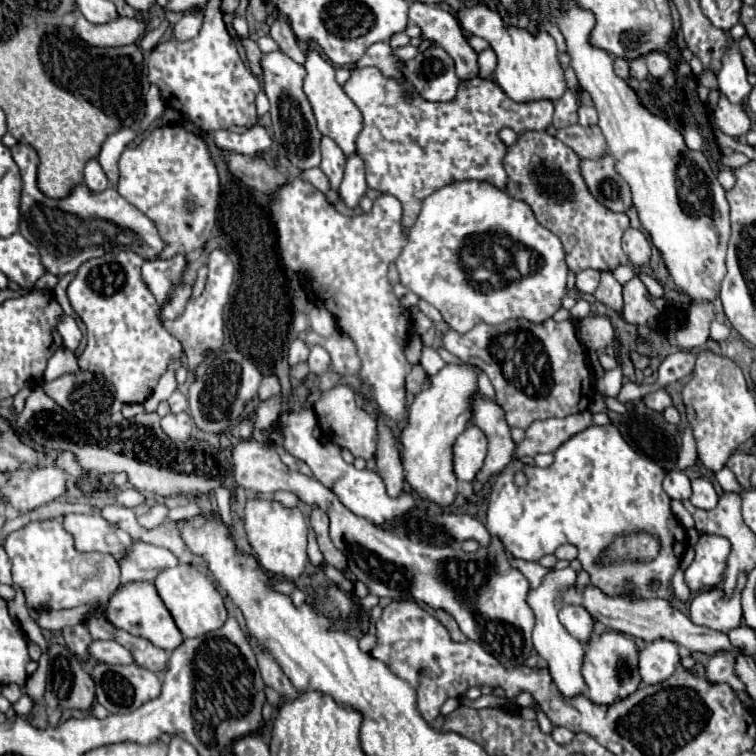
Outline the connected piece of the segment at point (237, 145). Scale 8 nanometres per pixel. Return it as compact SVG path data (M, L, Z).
M260 124L252 126L244 134L234 134L230 130L218 130L218 132L212 132L212 140L222 150L244 154L244 156L262 156L272 148L272 138L268 130L262 128Z

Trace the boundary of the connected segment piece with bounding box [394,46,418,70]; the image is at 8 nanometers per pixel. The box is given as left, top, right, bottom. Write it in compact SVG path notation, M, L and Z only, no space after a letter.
M402 46L402 48L396 48L394 54L398 54L398 60L400 60L400 70L404 70L404 64L414 58L418 54L418 48L414 46Z

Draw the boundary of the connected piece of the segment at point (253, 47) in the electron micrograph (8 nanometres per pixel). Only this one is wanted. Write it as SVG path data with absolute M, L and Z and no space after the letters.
M250 38L242 40L242 46L246 48L246 56L248 56L248 62L250 62L250 70L254 72L256 78L262 78L262 66L260 66L260 60L262 60L262 52L258 48L258 44Z

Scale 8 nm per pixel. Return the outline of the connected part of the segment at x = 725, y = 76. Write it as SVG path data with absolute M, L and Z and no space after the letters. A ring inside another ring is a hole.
M730 48L722 60L722 70L718 72L718 86L730 102L740 106L746 104L746 96L750 94L752 86L746 80L746 68L736 48Z

